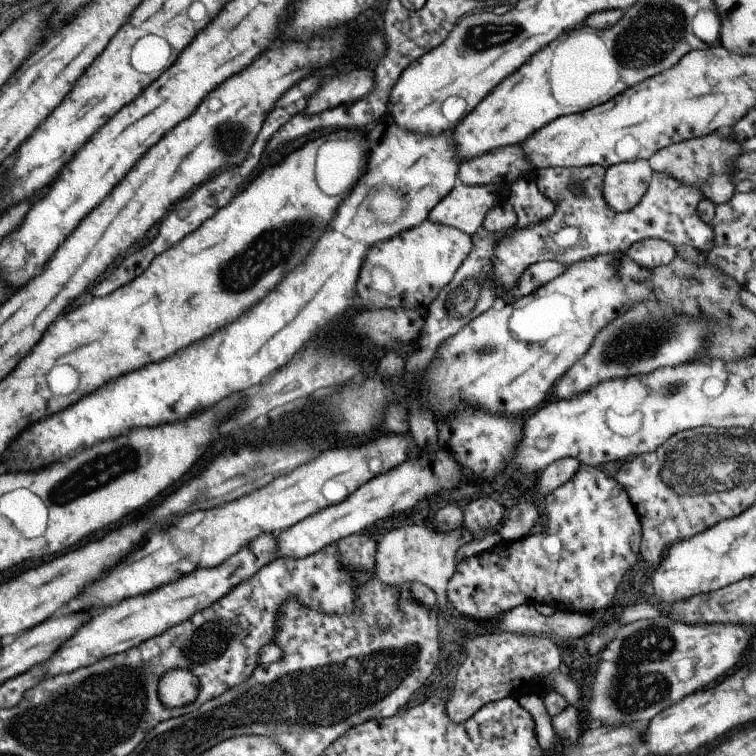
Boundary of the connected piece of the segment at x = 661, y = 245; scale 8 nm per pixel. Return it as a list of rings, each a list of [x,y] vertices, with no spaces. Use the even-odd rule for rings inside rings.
[[[649,238],[635,242],[626,250],[627,256],[641,268],[647,270],[666,265],[676,255],[675,248],[661,239]]]

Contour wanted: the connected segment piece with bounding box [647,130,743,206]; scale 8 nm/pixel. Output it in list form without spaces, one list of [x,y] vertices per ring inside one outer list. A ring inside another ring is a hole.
[[[718,130],[709,135],[670,144],[654,152],[647,161],[653,172],[667,174],[687,186],[695,186],[697,192],[701,192],[703,200],[719,206],[736,193],[733,186],[736,183],[731,180],[731,172],[735,168],[733,162],[741,152],[743,150],[733,140],[733,136],[729,136],[724,130]]]

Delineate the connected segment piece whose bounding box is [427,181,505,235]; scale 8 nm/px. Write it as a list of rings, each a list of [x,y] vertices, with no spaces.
[[[457,181],[451,192],[429,211],[427,219],[435,224],[458,228],[468,235],[473,234],[482,226],[485,213],[504,190],[496,186],[473,186]]]

